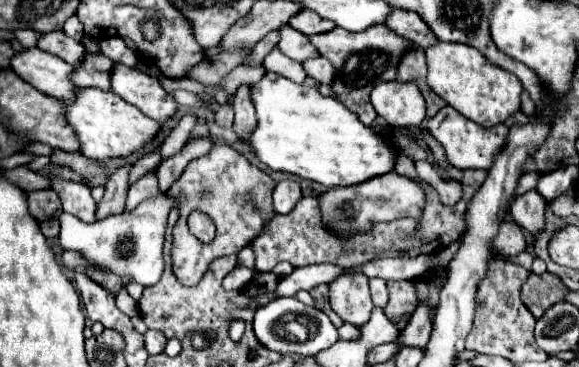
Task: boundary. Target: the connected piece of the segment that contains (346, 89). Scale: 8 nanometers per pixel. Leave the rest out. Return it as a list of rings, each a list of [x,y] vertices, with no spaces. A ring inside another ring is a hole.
[[[383,24],[369,26],[363,32],[349,32],[349,30],[335,26],[331,32],[311,34],[309,42],[335,68],[335,76],[331,82],[333,98],[339,100],[343,106],[347,106],[351,112],[355,112],[365,126],[371,126],[371,122],[377,118],[377,114],[369,102],[369,94],[375,88],[375,84],[379,84],[383,80],[395,80],[397,62],[399,62],[403,50],[407,50],[407,44],[411,44],[411,42],[397,36]]]

